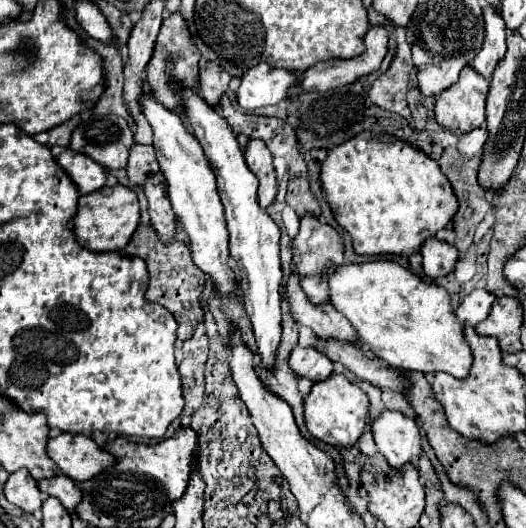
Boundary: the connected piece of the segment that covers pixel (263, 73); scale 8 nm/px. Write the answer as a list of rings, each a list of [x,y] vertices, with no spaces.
[[[267,63],[251,67],[241,77],[241,87],[237,89],[239,105],[247,111],[277,105],[289,97],[289,89],[299,85],[299,77],[287,69],[273,69]]]

